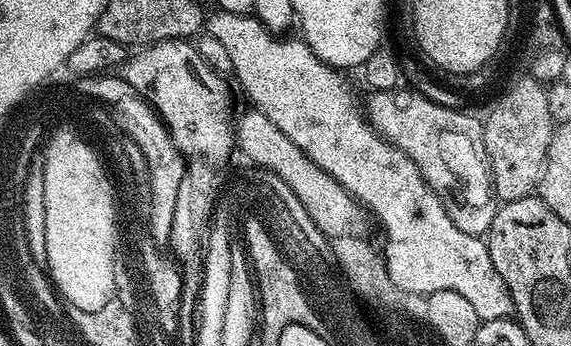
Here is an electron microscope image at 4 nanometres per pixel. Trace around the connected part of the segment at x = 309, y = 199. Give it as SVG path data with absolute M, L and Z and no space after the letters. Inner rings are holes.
M249 108L240 119L235 119L234 138L238 148L247 151L256 168L265 166L266 169L273 170L292 189L293 196L308 209L307 217L313 222L335 233L339 233L341 228L352 231L359 229L364 212L351 192L311 162L306 152L302 152L302 148L298 148L298 144L294 144L294 140L290 140L290 136L286 136L282 128L278 128L278 124L274 124L261 110Z

